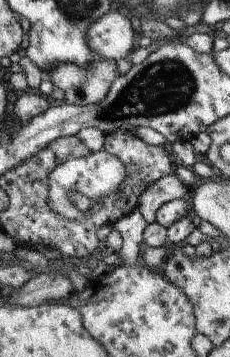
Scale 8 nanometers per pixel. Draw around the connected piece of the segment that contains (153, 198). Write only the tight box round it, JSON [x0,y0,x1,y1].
[137,174,189,224]

